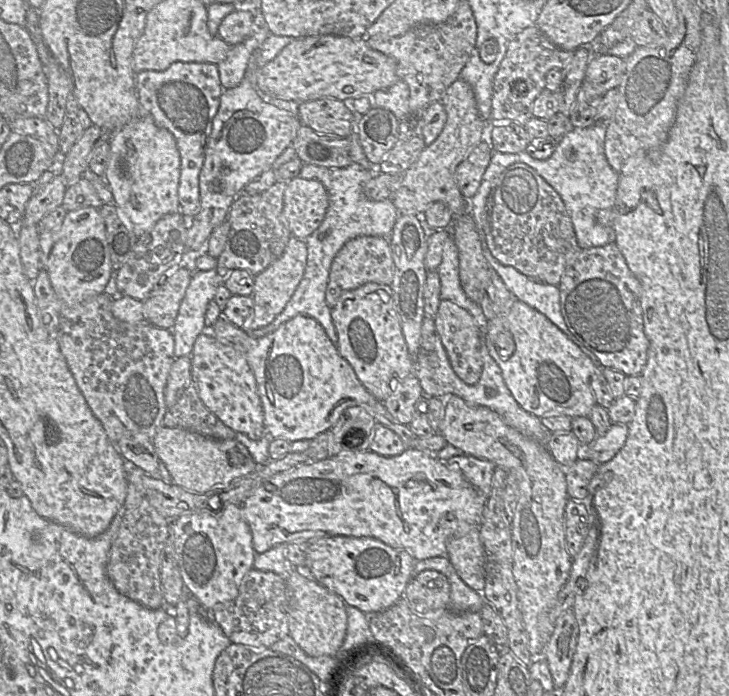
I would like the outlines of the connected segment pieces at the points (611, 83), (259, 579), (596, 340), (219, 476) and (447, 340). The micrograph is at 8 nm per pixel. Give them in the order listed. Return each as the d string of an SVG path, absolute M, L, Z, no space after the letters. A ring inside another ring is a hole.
M594 54L588 63L585 80L604 96L607 91L618 88L625 71L625 59L615 55Z
M252 568L244 576L237 597L212 607L211 618L234 644L253 648L270 648L288 635L287 585L283 577L271 571Z
M616 244L580 250L571 260L558 286L561 312L568 329L597 357L598 365L618 370L626 377L640 376L647 363L649 349L649 341L644 333L641 285L629 270Z
M161 425L153 438L153 445L172 483L191 492L205 493L224 487L259 466L246 446L236 439L215 439L183 428Z
M441 300L433 320L436 334L445 348L453 371L466 384L476 384L482 373L483 361L481 357L481 333L473 317L467 310L456 303L449 300Z

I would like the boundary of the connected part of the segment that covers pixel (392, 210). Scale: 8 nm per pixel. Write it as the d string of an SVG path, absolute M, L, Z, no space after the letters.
M352 163L344 168L328 168L304 164L300 178L320 181L328 192L328 209L322 224L305 239L308 257L304 276L285 306L284 310L269 325L256 330L248 330L252 338L260 338L276 331L283 323L298 315L309 316L317 320L331 341L338 347L338 334L332 320L331 308L326 301L326 290L332 262L341 248L351 239L359 236L391 235L399 212L391 199L372 201L364 194L364 186L378 172L377 168L367 169Z

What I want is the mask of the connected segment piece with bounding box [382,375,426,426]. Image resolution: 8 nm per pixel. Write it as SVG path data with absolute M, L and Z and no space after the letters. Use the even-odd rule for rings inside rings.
M411 375L400 380L393 387L391 396L382 403L399 423L409 426L415 413L415 404L420 398L426 397L424 395L419 380Z

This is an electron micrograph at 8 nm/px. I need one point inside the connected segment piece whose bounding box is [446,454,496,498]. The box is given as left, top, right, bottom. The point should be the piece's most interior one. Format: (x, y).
(478, 472)

